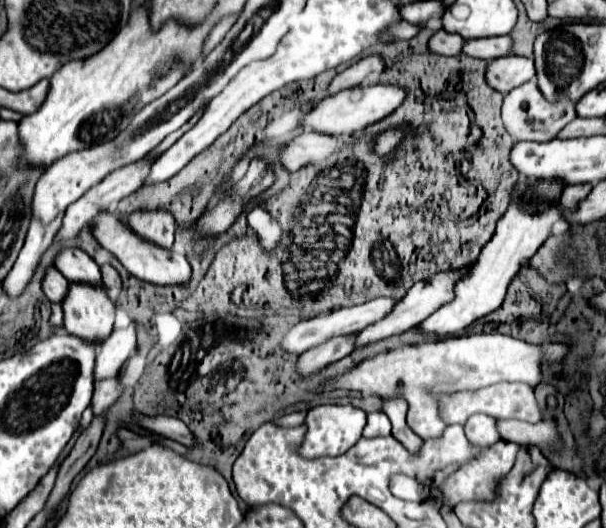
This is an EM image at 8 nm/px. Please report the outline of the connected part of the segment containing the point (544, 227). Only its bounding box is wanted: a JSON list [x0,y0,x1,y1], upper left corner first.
[419,180,563,336]

